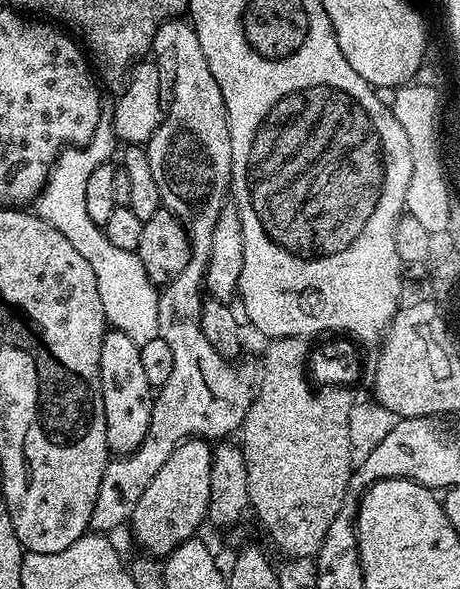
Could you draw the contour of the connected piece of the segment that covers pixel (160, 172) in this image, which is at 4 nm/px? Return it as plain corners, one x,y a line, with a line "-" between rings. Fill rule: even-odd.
170,20
162,24
153,37
152,53
158,54
173,69
173,99
170,102
168,99
161,123
147,143
151,172
155,176
155,184
159,184
162,207
179,219
181,227
189,237
189,263
187,268
183,268
183,272
176,274
170,281
173,283
166,290
160,291
159,336
167,340
167,344
171,344
171,356
175,356
175,364
171,368
171,376
167,376
167,384
163,384
156,391
147,436
135,453
114,457
103,472
99,496
96,497
95,508
91,512
89,530
106,536
112,535
112,530
119,529
124,522
126,525
132,519
135,504
139,504
139,496
147,492
152,480
161,471
163,464
170,459
175,448
179,448
189,439
221,440
229,436
232,430
233,433
240,431
255,393
254,387
249,387
248,380
233,367
236,365
230,359
219,356
215,348
211,348
211,343
207,336
203,336
201,327
201,304
205,270
209,267
211,256
211,240
215,236
215,224
219,220
221,210
227,205
227,199
230,197
233,176
229,117
223,92
219,84
215,84
211,68
207,68
203,48
199,48
199,36
188,21

